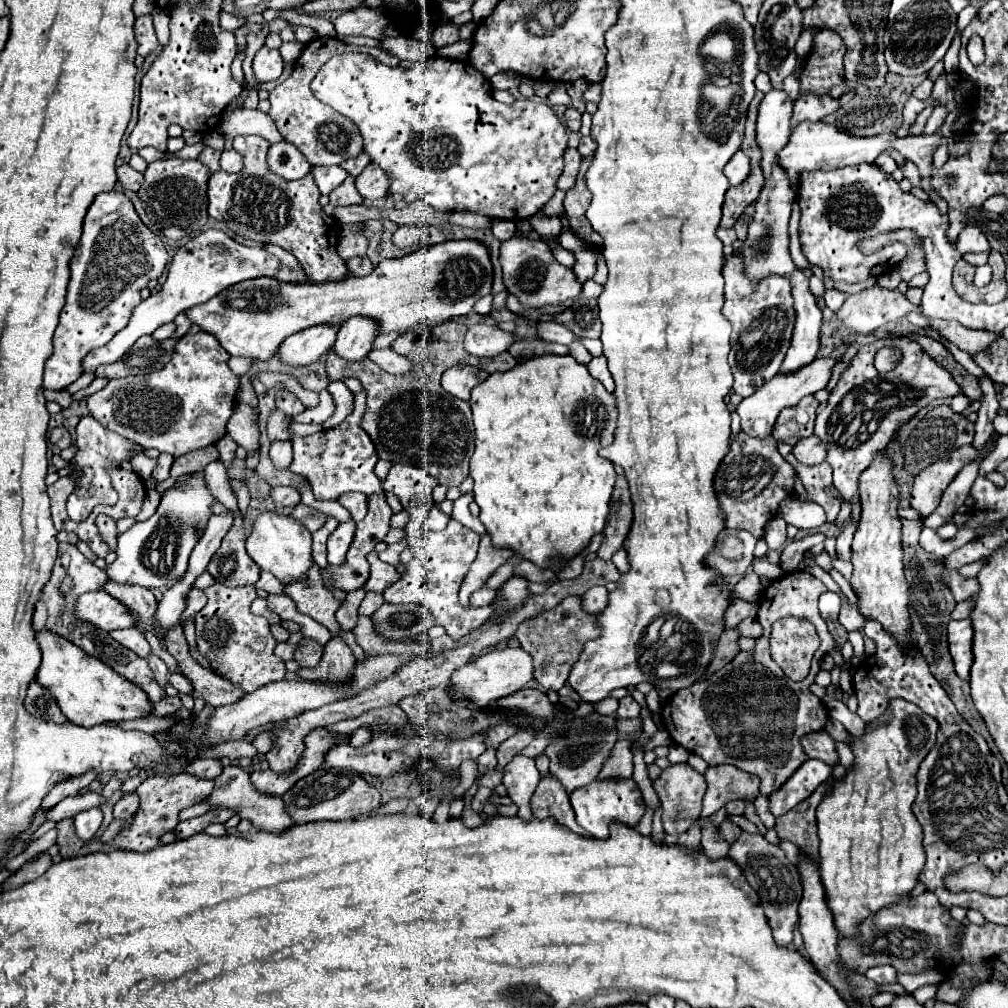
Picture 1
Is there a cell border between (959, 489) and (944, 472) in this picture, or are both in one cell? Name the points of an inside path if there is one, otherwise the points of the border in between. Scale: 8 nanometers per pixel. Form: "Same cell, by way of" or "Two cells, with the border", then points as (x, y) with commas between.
Two cells, with the border (921, 519), (933, 514), (933, 511), (941, 502), (945, 489), (955, 480), (955, 477), (963, 467), (970, 465), (972, 462), (980, 462)

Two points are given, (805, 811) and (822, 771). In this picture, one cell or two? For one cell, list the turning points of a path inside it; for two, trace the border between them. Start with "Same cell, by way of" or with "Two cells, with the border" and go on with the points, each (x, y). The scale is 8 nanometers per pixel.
Two cells, with the border (776, 818), (794, 809), (801, 801), (810, 797), (817, 787), (827, 783)

